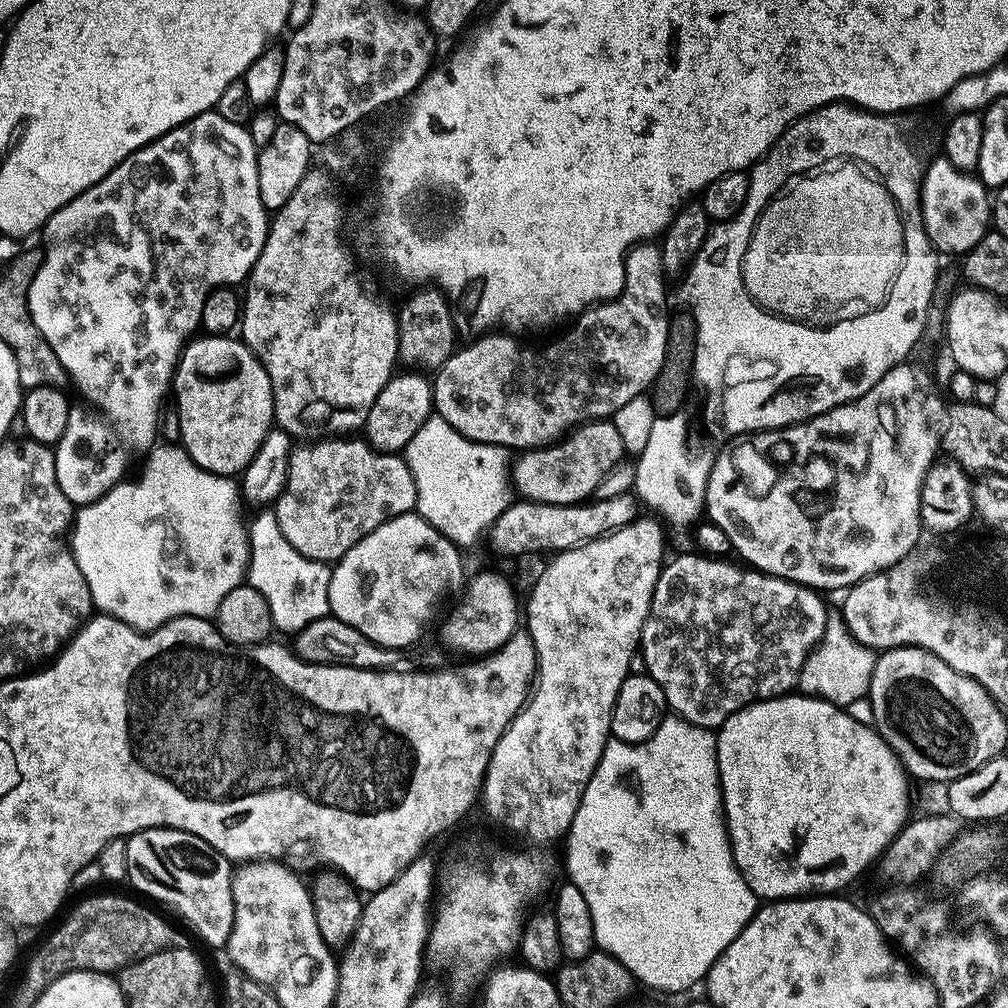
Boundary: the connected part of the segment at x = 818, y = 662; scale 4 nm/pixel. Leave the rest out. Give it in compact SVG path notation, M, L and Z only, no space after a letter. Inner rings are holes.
M829 607L823 638L809 653L800 672L799 691L803 695L815 696L843 708L851 707L850 704L867 697L876 657L871 649L853 639L848 627L845 626L843 611L839 607Z

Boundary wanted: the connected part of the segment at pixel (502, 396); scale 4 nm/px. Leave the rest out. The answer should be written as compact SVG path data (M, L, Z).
M641 242L635 248L629 248L628 255L624 257L624 291L615 300L605 300L577 315L572 329L565 336L557 338L553 344L548 344L545 348L523 348L516 344L512 336L492 336L484 334L473 344L468 344L464 349L453 351L450 359L444 363L443 368L435 373L432 384L432 402L435 415L441 416L458 434L470 438L474 442L486 443L502 447L507 450L520 448L519 450L531 450L533 448L543 448L550 444L555 444L565 434L571 433L573 429L581 424L587 424L601 418L612 418L616 411L622 409L626 402L630 402L635 396L643 396L652 387L656 380L658 370L662 370L662 362L666 354L666 338L668 337L668 322L670 311L668 312L668 300L664 297L664 254L659 247L655 248L655 243Z

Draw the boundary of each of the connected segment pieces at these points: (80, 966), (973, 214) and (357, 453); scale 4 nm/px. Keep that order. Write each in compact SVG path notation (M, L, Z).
M92 896L84 900L72 912L72 917L65 924L60 924L44 940L40 949L36 948L31 953L38 960L38 970L46 972L46 982L50 982L50 974L56 979L56 968L58 964L64 964L62 970L68 972L106 972L116 974L127 969L129 964L139 964L150 954L162 952L165 948L173 947L176 932L156 912L151 912L144 904L131 900L128 896Z
M945 158L927 165L920 190L920 215L936 251L945 257L963 257L990 231L990 192L975 175L960 171Z
M336 439L293 447L288 481L274 502L286 542L307 560L340 560L366 534L416 507L414 478L403 455L378 452L363 439Z

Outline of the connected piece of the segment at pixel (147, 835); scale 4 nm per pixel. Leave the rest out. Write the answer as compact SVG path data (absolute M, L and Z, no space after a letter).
M147 828L142 832L136 832L127 837L126 866L128 874L127 883L132 883L140 892L169 904L180 916L185 916L192 923L192 928L212 948L223 949L227 945L232 933L234 922L234 902L232 901L232 877L234 875L233 861L226 856L217 857L216 868L208 873L206 869L197 864L196 861L183 858L183 851L188 842L187 833L177 828Z

